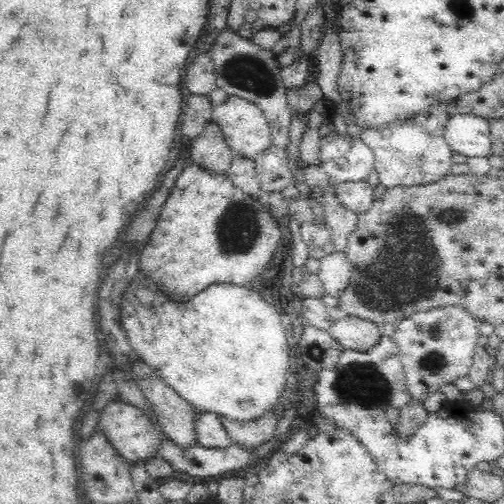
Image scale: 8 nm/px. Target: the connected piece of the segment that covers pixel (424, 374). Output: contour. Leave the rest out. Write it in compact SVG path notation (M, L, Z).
M447 306L420 311L387 328L404 365L413 398L425 400L429 391L438 391L442 384L452 383L459 376L468 374L479 337L477 324L477 320L464 312L462 307Z

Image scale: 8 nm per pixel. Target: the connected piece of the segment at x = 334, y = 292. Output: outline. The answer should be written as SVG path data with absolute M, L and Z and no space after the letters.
M335 252L320 261L318 276L322 282L321 290L325 294L339 298L351 281L353 268L350 261L344 252Z

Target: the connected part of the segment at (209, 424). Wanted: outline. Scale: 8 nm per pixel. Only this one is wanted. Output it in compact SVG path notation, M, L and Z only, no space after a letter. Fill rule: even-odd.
M196 413L192 422L195 442L210 449L224 449L231 446L230 437L226 435L219 419L220 416L212 413Z

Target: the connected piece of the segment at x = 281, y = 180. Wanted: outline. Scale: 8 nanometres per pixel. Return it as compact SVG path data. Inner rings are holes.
M271 144L266 150L255 158L255 173L257 174L263 192L282 192L288 185L294 184L287 154L284 148Z

